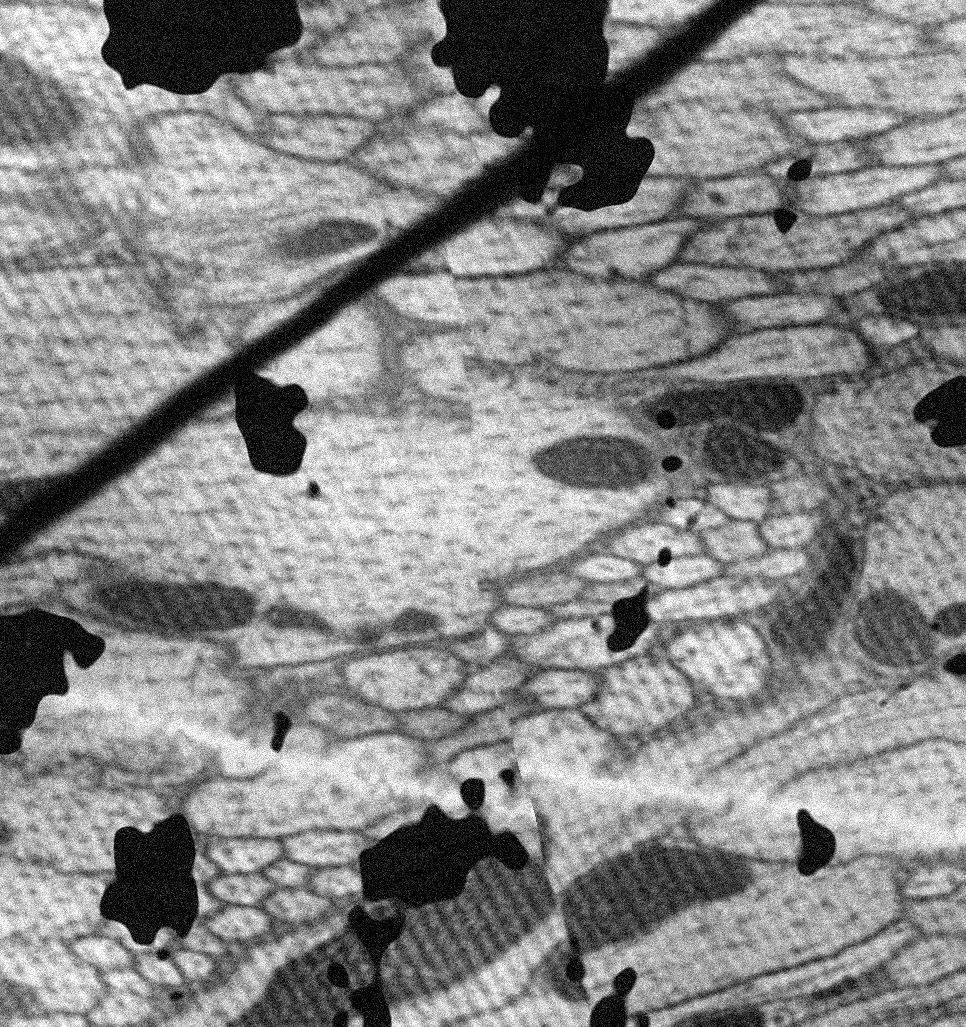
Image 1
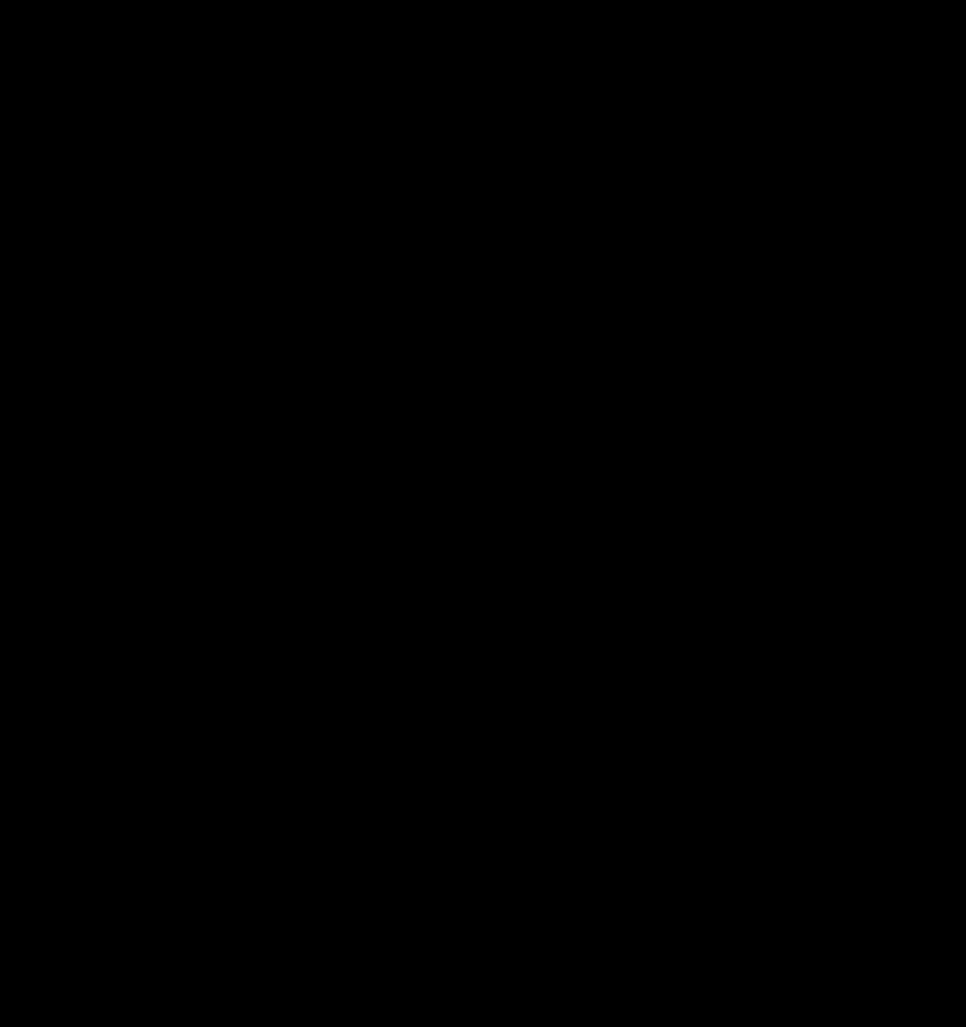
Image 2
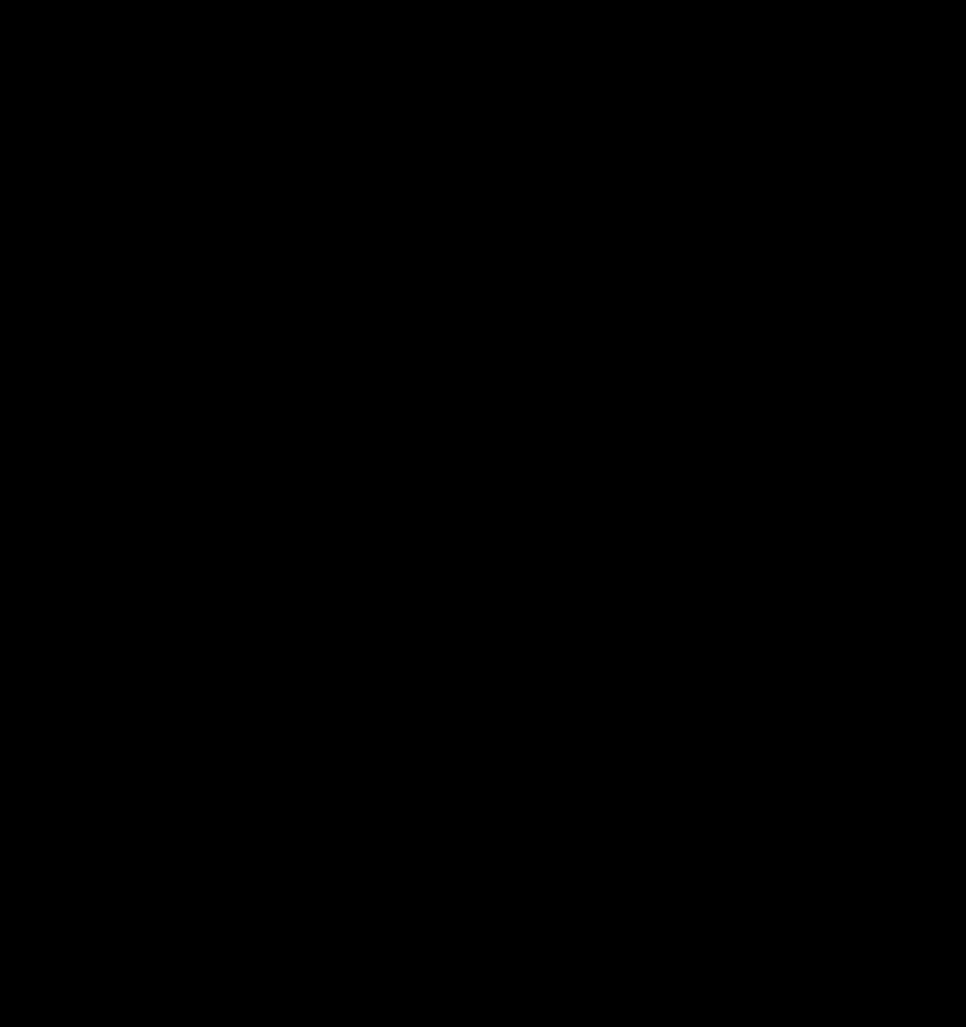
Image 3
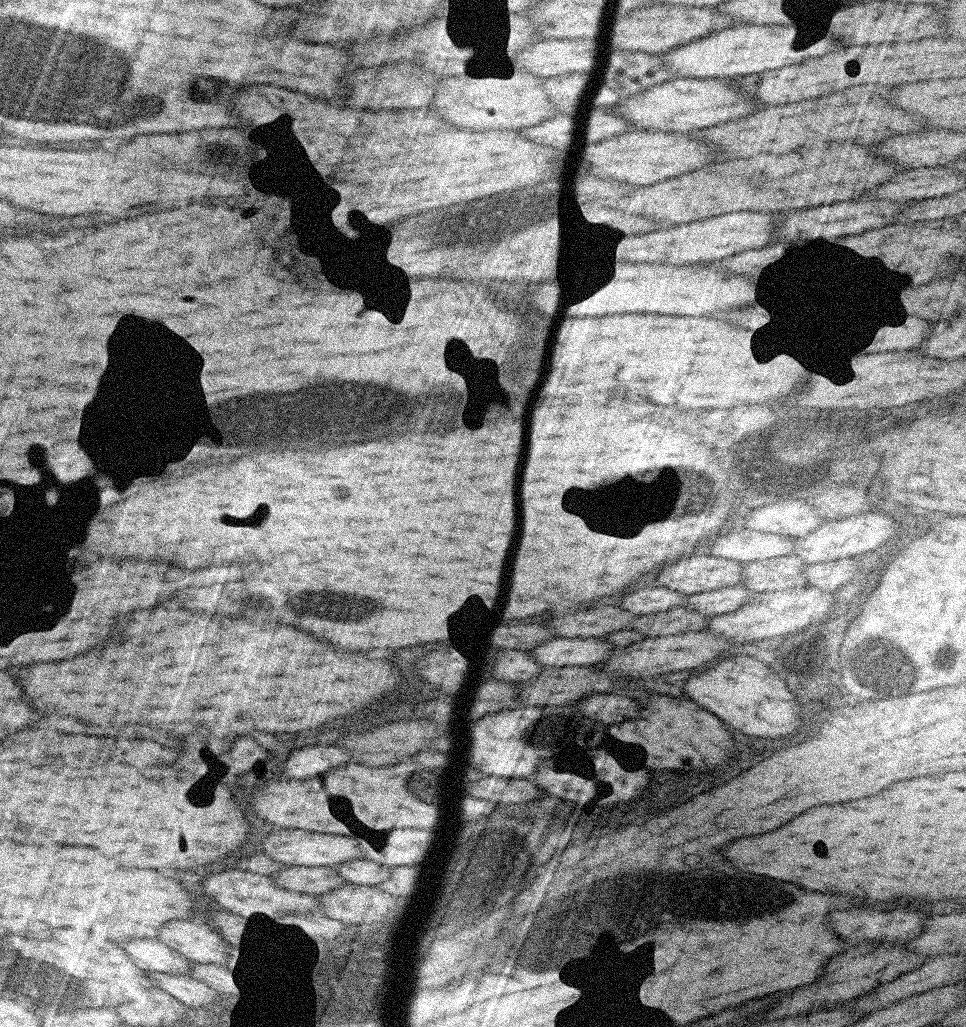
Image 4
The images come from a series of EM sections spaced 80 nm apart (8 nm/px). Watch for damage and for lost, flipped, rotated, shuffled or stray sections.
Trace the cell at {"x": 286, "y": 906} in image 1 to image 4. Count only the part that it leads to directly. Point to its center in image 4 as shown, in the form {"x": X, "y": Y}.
{"x": 353, "y": 905}

